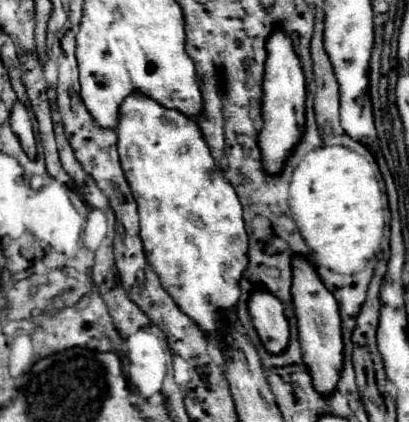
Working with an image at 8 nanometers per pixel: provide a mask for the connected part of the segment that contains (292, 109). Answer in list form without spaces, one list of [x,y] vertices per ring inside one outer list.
[[[275,27],[267,39],[267,61],[265,61],[265,75],[263,75],[263,131],[259,133],[259,147],[263,153],[263,165],[267,173],[277,173],[283,169],[285,159],[291,155],[293,147],[299,143],[305,127],[305,81],[303,69],[299,63],[297,53],[293,51],[293,41],[281,27]]]

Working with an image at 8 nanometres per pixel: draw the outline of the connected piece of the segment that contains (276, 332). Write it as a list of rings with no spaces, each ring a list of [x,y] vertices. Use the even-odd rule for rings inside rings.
[[[257,287],[249,297],[249,315],[251,321],[269,353],[281,353],[289,343],[289,325],[283,315],[283,303],[265,291],[265,287]]]

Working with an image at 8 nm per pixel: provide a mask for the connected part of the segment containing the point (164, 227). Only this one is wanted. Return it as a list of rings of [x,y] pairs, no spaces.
[[[135,93],[135,97],[127,97],[121,103],[117,147],[123,173],[139,207],[141,239],[149,265],[181,311],[209,335],[209,341],[217,349],[223,349],[223,325],[219,317],[235,309],[239,299],[239,279],[247,267],[247,231],[235,189],[219,175],[199,125],[175,109],[165,109],[143,93]]]

